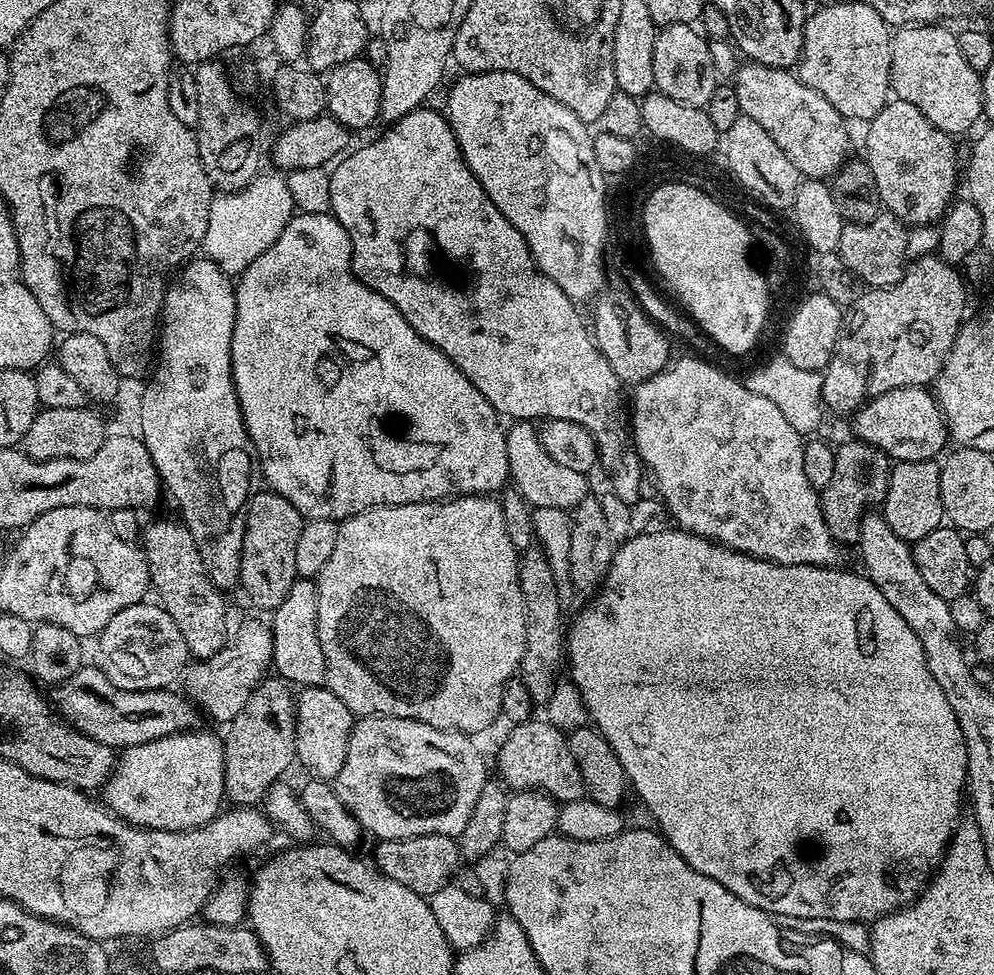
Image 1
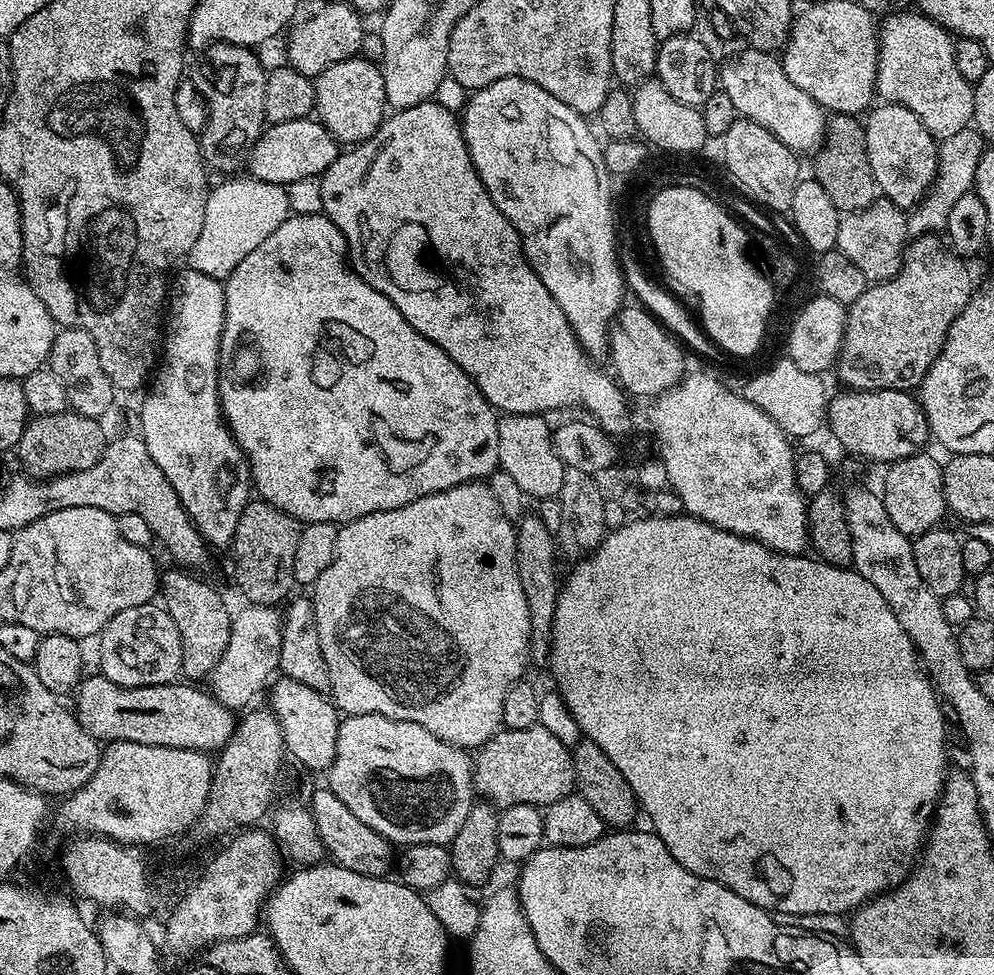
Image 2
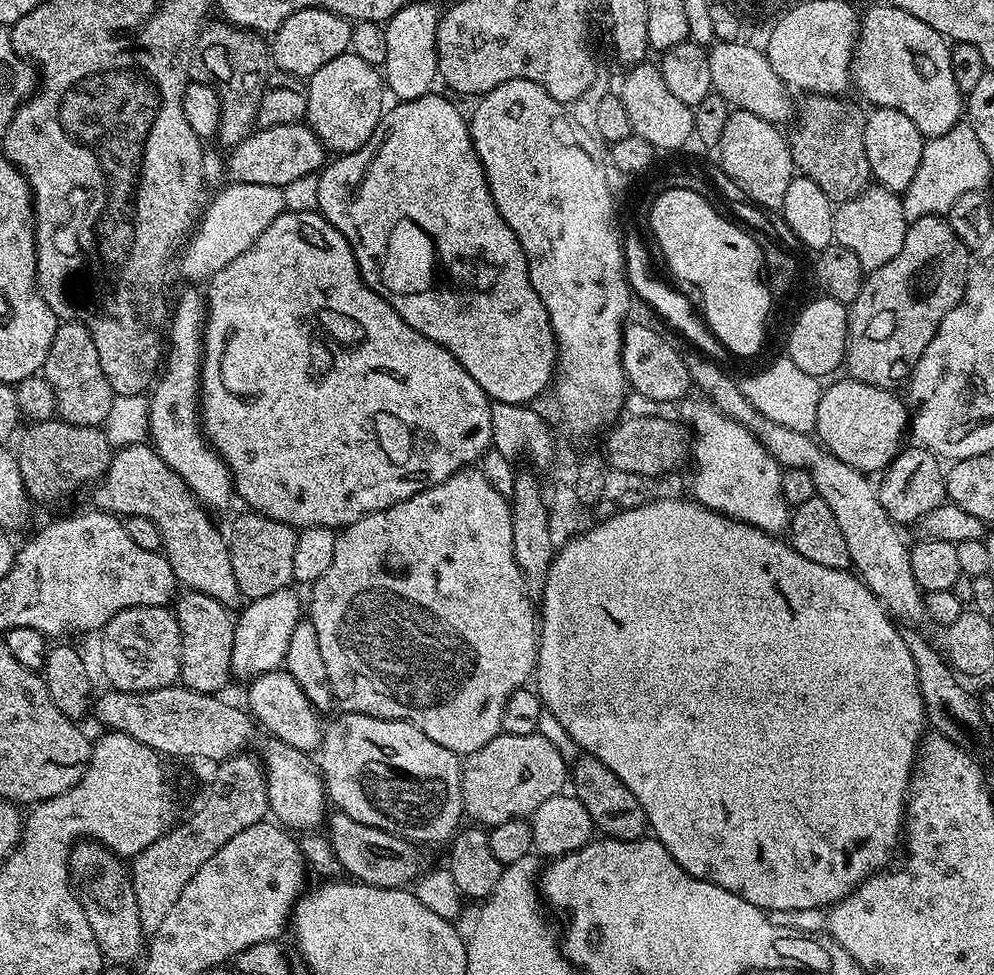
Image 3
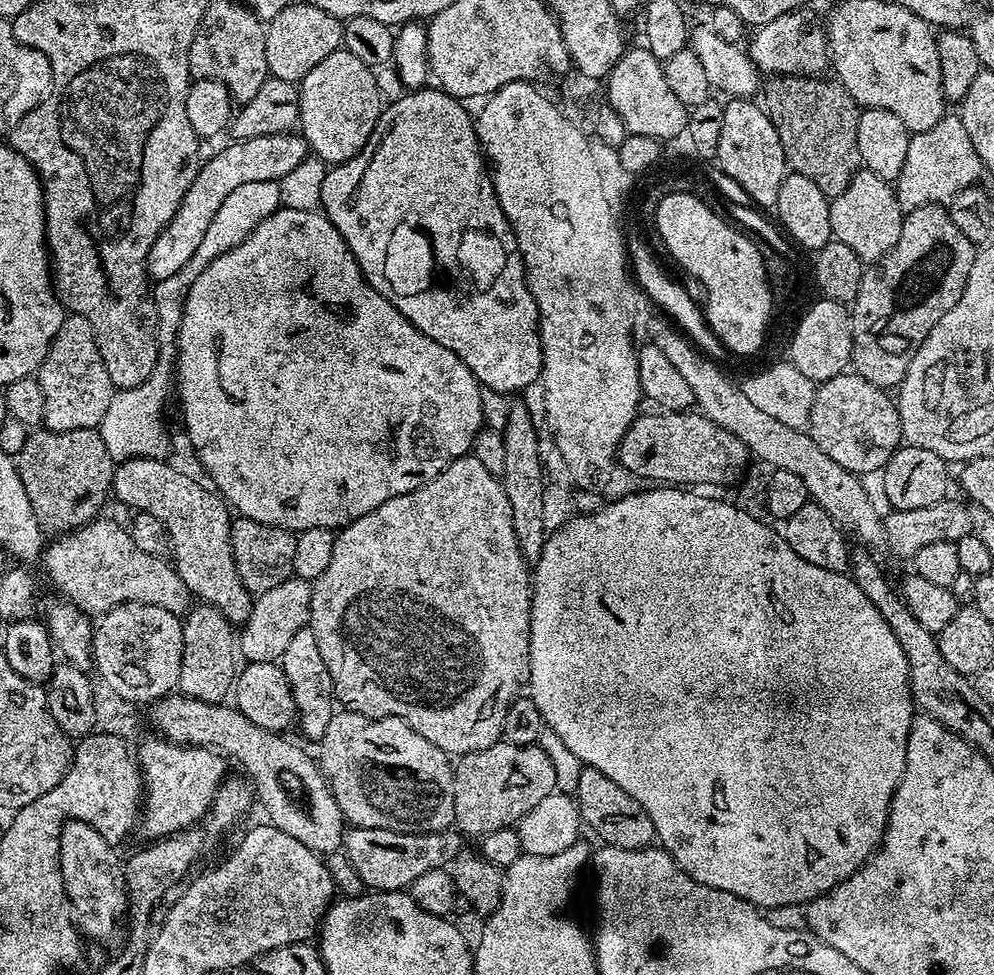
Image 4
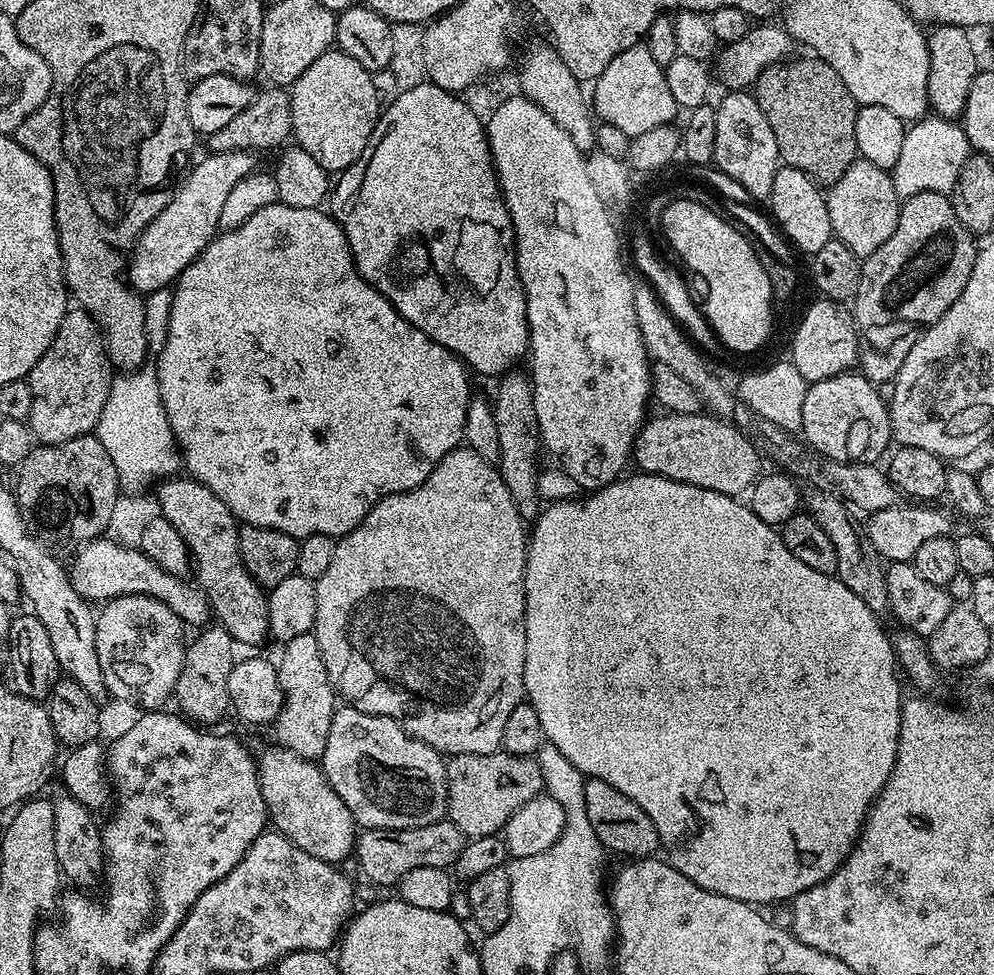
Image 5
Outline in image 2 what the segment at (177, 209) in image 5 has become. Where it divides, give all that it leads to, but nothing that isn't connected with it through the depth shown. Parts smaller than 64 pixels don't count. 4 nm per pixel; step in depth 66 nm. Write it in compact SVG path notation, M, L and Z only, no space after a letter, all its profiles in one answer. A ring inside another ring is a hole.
M303 116L290 122L268 124L248 154L246 168L262 182L274 182L285 186L299 179L316 178L340 157L342 145L326 130L326 126L315 118Z

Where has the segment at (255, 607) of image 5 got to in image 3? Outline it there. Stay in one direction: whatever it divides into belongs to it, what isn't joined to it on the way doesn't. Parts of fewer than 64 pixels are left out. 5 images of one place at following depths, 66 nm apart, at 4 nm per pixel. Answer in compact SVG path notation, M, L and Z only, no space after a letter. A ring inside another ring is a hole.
M151 443L127 444L124 448L116 448L110 466L105 470L98 487L100 489L92 496L93 502L96 503L93 505L104 510L111 510L121 518L141 515L152 521L160 535L163 555L167 556L172 572L185 589L210 594L210 598L226 606L241 603L238 582L234 582L234 566L230 566L225 533L216 529L215 522L208 517L211 516L209 509L197 500L195 494L186 486L186 482L182 482L180 475L157 454Z

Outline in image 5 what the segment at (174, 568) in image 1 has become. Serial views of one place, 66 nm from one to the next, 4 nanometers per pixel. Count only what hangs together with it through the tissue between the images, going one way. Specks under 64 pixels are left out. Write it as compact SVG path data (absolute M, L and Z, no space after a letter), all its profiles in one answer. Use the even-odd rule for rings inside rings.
M219 626L205 627L193 636L196 637L193 640L191 637L190 643L184 649L182 674L178 674L174 700L180 703L179 711L189 721L200 726L212 726L215 720L222 719L230 712L228 679L234 663L234 641L231 634Z

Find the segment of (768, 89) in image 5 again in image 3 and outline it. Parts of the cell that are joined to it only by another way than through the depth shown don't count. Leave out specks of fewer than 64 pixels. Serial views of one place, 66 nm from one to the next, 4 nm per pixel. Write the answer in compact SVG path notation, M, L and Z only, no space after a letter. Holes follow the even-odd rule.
M805 95L804 101L798 104L798 120L800 125L790 132L792 145L792 161L796 164L799 175L809 176L814 182L818 182L822 194L832 200L833 205L845 204L850 198L854 198L859 192L869 187L872 180L870 162L866 162L866 112L856 104L847 104L846 99L837 96Z

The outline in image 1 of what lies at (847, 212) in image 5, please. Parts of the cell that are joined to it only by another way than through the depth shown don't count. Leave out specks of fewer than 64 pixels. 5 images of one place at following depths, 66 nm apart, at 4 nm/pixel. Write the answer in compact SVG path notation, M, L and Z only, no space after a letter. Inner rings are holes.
M882 210L865 224L845 223L838 249L842 262L850 266L852 273L868 288L889 288L904 277L904 269L909 263L906 256L906 240L909 229L898 217Z

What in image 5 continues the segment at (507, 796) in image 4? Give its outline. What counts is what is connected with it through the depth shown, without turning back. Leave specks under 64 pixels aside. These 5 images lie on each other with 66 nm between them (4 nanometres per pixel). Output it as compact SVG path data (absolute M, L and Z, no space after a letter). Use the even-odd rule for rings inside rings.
M503 750L490 754L458 754L451 757L446 764L448 770L448 811L447 819L462 830L466 838L477 836L497 835L505 826L506 822L530 798L541 795L545 791L544 775L535 758L530 756L515 756Z

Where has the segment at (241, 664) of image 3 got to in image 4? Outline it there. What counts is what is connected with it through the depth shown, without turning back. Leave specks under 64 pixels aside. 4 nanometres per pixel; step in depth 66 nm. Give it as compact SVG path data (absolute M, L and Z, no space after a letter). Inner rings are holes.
M295 578L281 582L279 586L274 586L274 590L266 590L266 594L255 597L250 618L238 632L239 655L248 662L279 661L294 634L298 634L298 630L302 630L309 623L311 597L311 583Z

